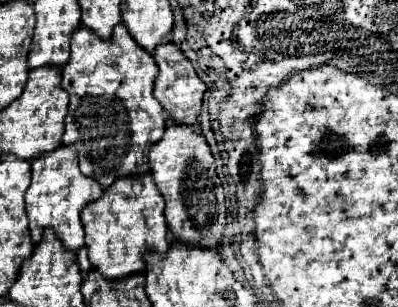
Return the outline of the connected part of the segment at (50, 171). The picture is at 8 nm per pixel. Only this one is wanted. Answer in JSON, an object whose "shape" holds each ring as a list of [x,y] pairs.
{"shape":[[[57,149],[57,153],[45,153],[45,157],[37,157],[37,161],[31,161],[33,179],[25,193],[27,203],[27,215],[29,215],[29,229],[33,243],[39,243],[45,229],[53,229],[57,237],[63,241],[63,245],[71,251],[77,251],[83,245],[85,233],[81,223],[81,209],[99,199],[103,189],[93,181],[91,177],[85,177],[79,171],[79,159],[73,149]]]}

